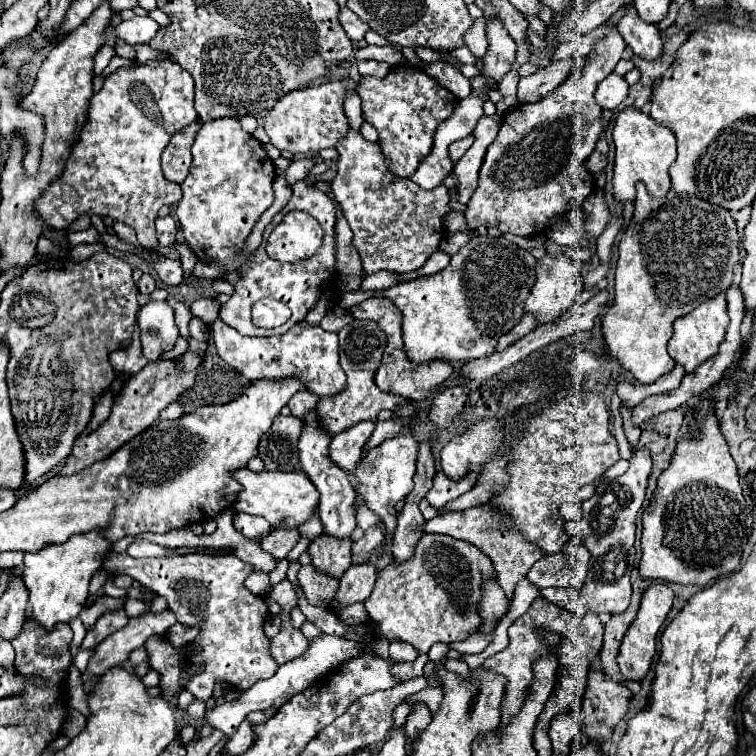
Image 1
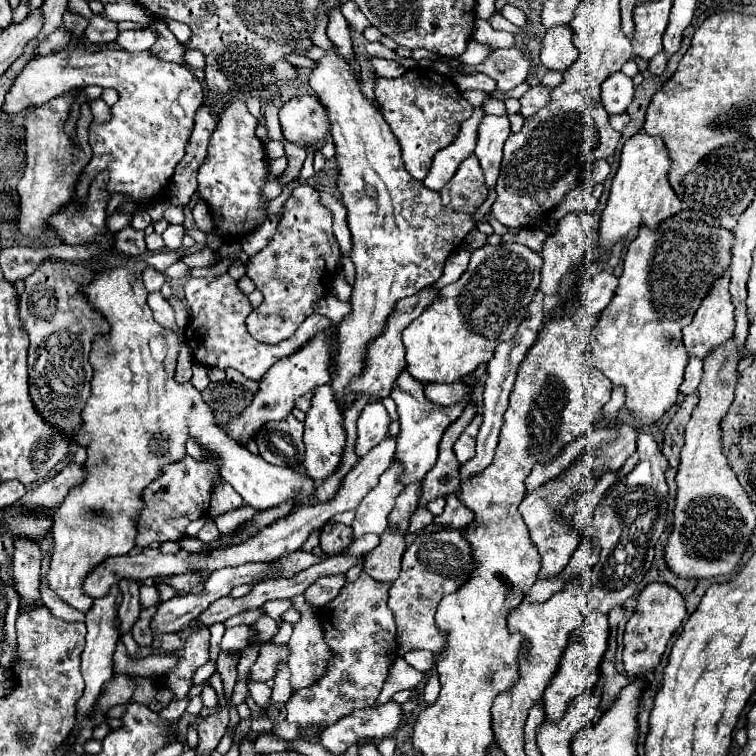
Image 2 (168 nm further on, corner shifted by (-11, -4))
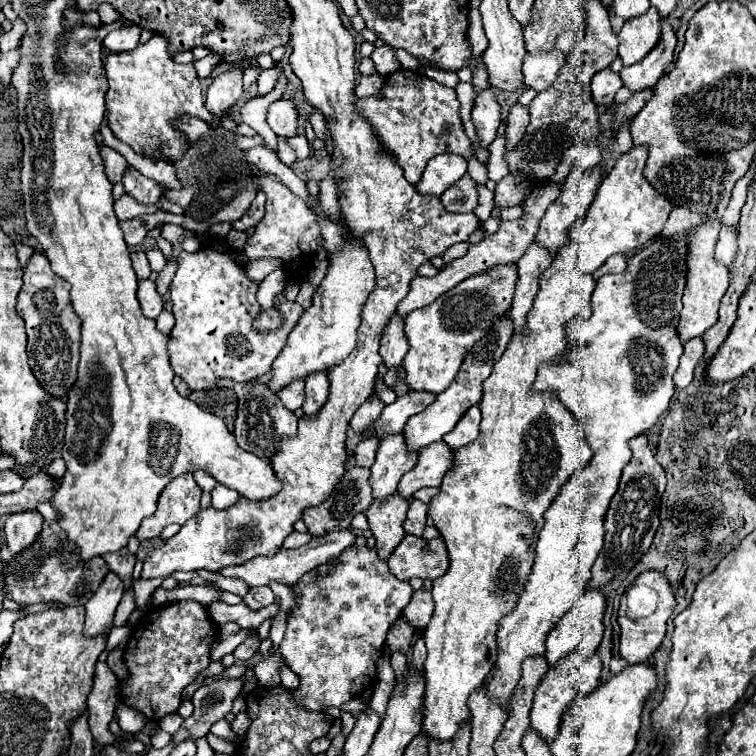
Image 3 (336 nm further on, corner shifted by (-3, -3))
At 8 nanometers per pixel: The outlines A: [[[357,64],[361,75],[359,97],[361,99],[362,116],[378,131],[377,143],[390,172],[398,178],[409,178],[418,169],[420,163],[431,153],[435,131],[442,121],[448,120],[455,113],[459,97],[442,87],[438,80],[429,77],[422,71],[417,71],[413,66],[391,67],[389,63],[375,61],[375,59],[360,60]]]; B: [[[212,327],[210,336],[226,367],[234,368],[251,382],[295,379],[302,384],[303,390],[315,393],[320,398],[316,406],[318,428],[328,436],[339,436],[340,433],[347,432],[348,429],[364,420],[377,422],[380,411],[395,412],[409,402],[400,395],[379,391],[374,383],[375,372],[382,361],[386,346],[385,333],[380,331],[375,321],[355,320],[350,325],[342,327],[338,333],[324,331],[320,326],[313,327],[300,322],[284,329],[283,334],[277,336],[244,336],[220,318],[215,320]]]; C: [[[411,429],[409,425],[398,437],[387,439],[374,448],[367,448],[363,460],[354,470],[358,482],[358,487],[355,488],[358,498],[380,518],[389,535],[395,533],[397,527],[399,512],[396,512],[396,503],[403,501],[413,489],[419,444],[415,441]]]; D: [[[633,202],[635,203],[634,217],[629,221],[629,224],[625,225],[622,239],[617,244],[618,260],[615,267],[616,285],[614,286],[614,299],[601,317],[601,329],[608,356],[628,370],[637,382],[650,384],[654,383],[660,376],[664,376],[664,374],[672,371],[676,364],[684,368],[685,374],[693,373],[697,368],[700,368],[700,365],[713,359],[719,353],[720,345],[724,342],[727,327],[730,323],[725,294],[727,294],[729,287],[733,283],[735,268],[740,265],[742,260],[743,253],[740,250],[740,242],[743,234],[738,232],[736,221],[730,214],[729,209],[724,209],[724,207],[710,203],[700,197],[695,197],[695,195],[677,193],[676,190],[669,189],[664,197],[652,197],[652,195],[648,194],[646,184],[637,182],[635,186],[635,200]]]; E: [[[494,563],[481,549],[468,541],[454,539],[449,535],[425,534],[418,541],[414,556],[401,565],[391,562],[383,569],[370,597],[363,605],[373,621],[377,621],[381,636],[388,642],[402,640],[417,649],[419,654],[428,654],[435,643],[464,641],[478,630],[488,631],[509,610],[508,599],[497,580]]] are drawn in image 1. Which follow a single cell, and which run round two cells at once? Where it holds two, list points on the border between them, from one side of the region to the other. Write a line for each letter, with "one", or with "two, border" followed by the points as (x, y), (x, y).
A: two, border (391, 67), (382, 77), (371, 75), (361, 77)
B: two, border (337, 333), (338, 361), (345, 374), (346, 387), (337, 395), (320, 398)
C: one
D: two, border (724, 294), (704, 300), (672, 324), (673, 333), (666, 349), (676, 363)
E: two, border (497, 580), (488, 579), (482, 585), (482, 600), (478, 607), (482, 622), (479, 629)

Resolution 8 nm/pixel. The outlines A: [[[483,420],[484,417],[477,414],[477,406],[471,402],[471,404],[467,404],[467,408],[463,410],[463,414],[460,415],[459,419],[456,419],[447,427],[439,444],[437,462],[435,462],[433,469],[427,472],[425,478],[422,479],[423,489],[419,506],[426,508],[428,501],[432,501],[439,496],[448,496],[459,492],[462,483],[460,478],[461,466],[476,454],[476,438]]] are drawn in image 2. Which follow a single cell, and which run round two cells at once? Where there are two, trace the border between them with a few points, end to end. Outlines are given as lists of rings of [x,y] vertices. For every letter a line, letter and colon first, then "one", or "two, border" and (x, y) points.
A: two, border (476, 413), (453, 443), (454, 454), (461, 464)

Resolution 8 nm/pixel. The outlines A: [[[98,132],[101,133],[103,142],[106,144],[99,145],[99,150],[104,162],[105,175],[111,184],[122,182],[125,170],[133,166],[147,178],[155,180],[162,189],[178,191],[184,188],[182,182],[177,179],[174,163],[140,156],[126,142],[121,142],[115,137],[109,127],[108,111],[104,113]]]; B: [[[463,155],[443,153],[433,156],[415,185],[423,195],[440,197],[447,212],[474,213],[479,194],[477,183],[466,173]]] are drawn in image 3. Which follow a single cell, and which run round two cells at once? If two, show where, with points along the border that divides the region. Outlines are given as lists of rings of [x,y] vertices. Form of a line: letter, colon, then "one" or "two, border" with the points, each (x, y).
A: two, border (105, 145), (112, 150), (118, 151), (130, 165)
B: two, border (466, 173), (451, 184), (441, 196)

